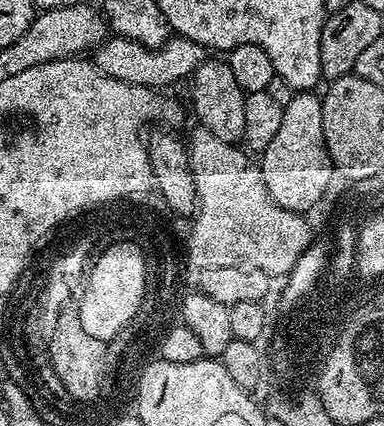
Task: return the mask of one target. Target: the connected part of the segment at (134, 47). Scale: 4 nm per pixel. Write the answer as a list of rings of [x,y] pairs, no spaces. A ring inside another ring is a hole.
[[[111,35],[93,53],[93,64],[104,77],[121,79],[130,85],[148,85],[156,91],[162,90],[162,85],[175,85],[183,80],[186,82],[204,60],[203,46],[193,43],[193,39],[178,35],[171,35],[163,45],[155,48],[143,46],[133,39]]]

